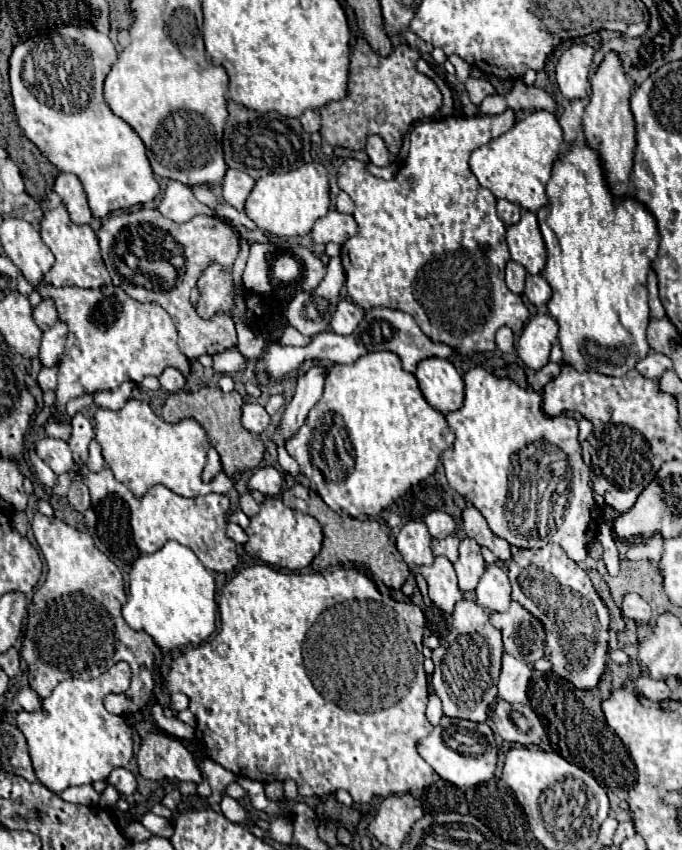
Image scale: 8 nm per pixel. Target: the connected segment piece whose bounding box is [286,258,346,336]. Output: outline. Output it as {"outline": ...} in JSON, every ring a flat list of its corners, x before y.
{"outline":[[330,258,326,266,326,276,318,284,318,288,314,288,314,292,298,292,288,302,286,308,288,324,294,326,304,336,314,336,318,332,328,330,344,282,346,276,340,258]]}

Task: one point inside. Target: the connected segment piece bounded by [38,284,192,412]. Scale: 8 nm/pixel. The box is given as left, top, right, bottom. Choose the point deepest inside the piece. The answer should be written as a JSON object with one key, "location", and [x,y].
{"location":[112,338]}

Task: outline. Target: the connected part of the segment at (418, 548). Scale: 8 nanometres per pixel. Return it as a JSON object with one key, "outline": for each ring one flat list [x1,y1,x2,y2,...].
{"outline":[[412,520,406,522,396,538,396,546,398,552,402,554,402,558,406,560,406,564,410,568,416,566,424,566,424,564,432,564,434,554,430,550,430,532,426,528,426,524,422,520]]}

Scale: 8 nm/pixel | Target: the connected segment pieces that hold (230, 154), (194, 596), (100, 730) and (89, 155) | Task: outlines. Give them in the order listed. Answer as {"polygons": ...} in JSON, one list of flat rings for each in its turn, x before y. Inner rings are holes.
{"polygons":[[[232,100,228,102,228,122,224,128,222,148,228,168,242,170,252,178,260,178,272,172,290,172,306,162,312,162,310,134,304,132,296,118,288,118,278,112,258,114]],[[174,540,166,542,154,554,140,554,128,576,128,602,122,614,130,628,148,632,154,642,168,652,182,646,198,646,210,638,216,628,216,586,210,570,198,556]],[[118,662,94,680,62,680,52,694,42,700,42,708,38,712,18,712,16,724,28,740,28,752,40,784,60,794,70,786,106,780,114,768,130,762,132,732,120,716,106,712,102,704,108,692,128,690,128,686,130,666,126,662]],[[64,24,50,32,46,38,36,36,20,42,14,46,10,56,10,86,20,128,24,130,26,138,32,140,60,172,72,172,80,178,94,218,104,218,114,210,150,202,160,192,158,182,152,176,142,138,130,124,112,114,102,96,104,78,114,62,116,48,110,38,96,28,90,28,88,24]]]}

